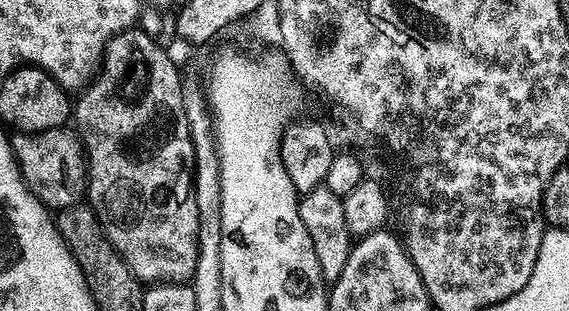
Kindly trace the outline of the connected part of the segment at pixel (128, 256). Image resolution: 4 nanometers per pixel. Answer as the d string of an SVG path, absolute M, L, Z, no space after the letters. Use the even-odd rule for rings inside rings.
M134 26L117 32L105 43L105 52L101 55L100 71L93 76L84 88L80 89L75 107L71 112L71 120L80 139L85 153L87 165L87 203L101 223L105 237L113 243L115 250L127 262L138 280L142 282L189 282L193 279L195 262L197 261L197 231L199 230L199 214L195 206L193 193L193 139L189 133L187 114L183 110L183 90L181 89L182 69L177 69L177 64L164 52L162 45L152 36Z

